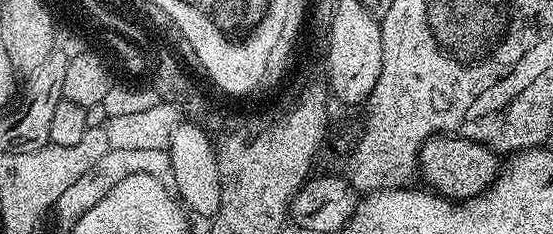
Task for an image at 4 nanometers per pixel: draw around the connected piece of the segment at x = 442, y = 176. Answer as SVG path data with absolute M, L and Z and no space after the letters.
M437 134L432 136L420 147L418 157L418 172L431 191L441 195L445 200L469 200L475 196L482 195L487 188L496 180L496 175L500 173L502 160L493 149L487 148L484 144L479 144L477 140L468 140L464 136L453 136L451 134Z

